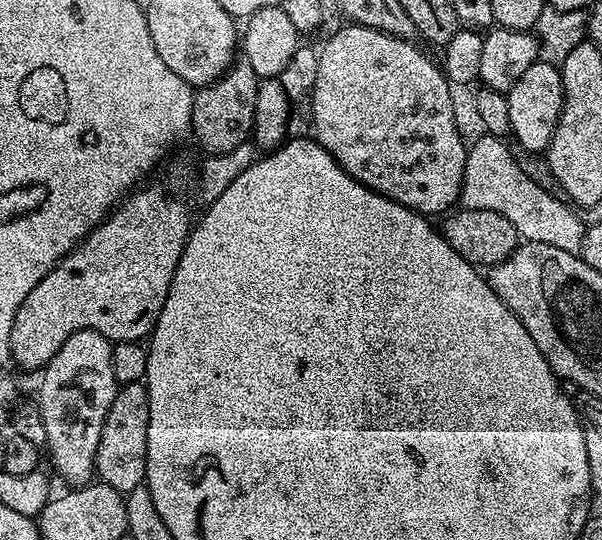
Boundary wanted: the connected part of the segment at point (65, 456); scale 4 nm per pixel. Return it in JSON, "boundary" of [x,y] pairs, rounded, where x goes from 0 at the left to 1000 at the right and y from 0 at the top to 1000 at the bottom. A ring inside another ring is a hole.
{"boundary":[[[125,613],[101,639],[101,646],[78,678],[70,681],[71,704],[65,709],[65,739],[61,752],[75,783],[78,807],[76,841],[85,841],[85,857],[91,863],[90,878],[111,893],[120,904],[141,902],[159,885],[158,841],[161,817],[168,817],[171,781],[191,741],[194,711],[188,698],[188,669],[184,667],[184,630],[159,613]]]}

